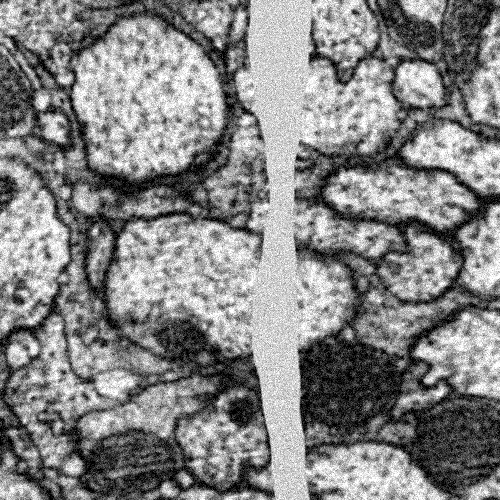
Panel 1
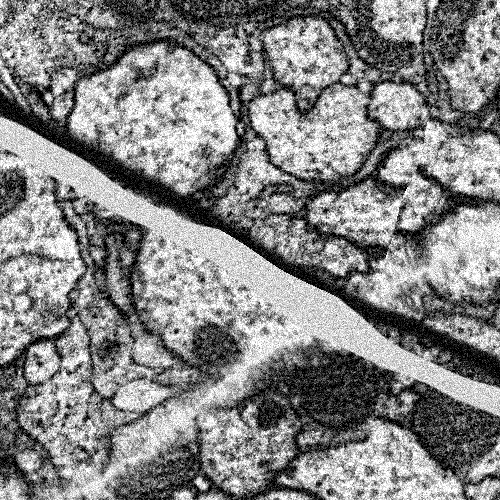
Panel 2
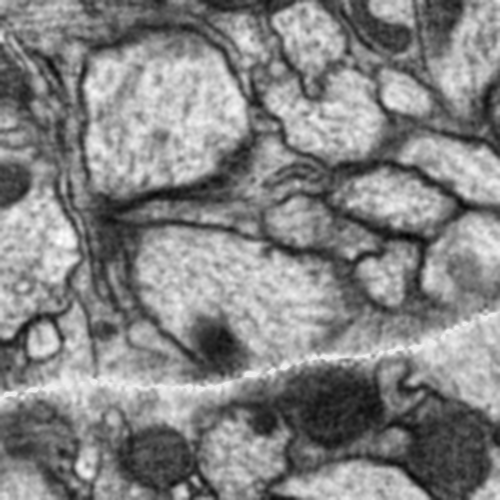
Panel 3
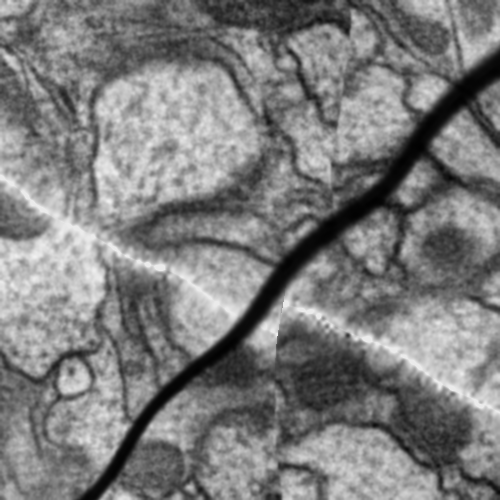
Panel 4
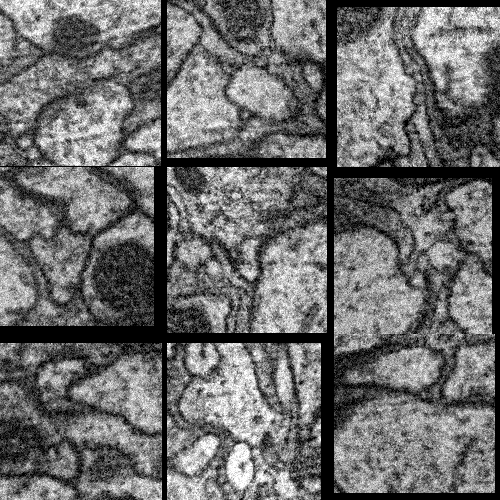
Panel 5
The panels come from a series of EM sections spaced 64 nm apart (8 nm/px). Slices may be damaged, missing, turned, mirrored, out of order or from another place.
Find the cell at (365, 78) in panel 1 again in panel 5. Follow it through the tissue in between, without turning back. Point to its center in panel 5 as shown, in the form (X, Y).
(189, 113)

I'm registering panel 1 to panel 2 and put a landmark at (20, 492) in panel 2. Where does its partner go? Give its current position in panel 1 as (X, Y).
(4, 470)

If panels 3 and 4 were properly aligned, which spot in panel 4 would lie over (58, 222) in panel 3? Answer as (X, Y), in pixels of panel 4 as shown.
(83, 255)

